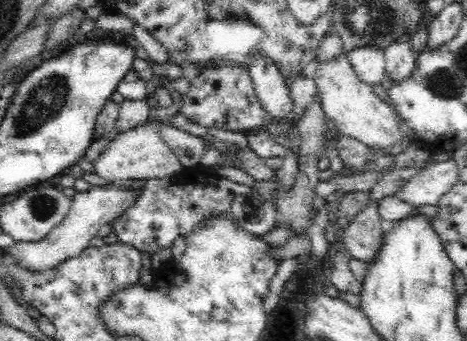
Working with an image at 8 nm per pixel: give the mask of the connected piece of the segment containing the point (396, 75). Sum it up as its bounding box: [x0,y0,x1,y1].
[384,36,417,84]

